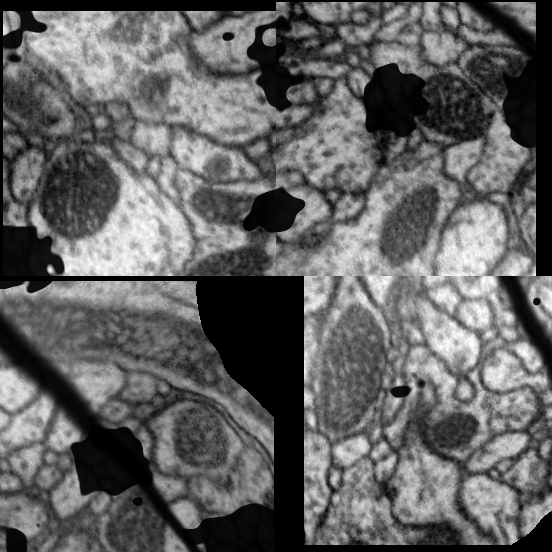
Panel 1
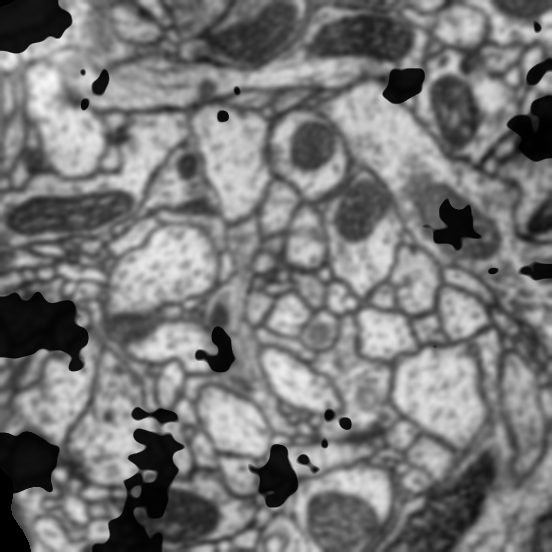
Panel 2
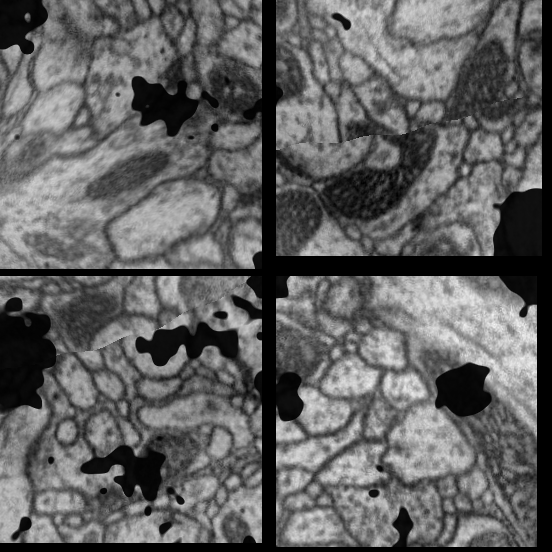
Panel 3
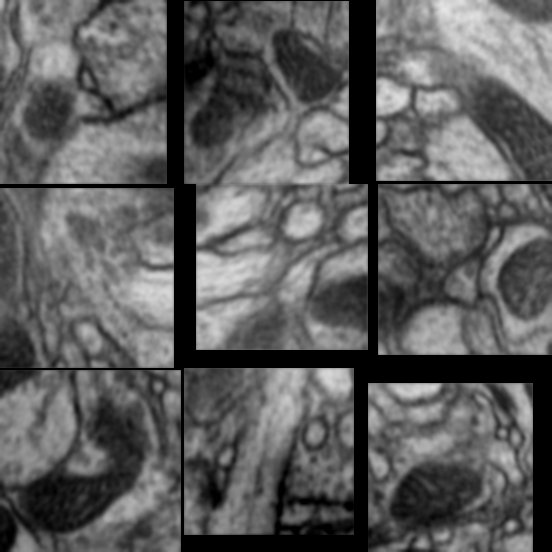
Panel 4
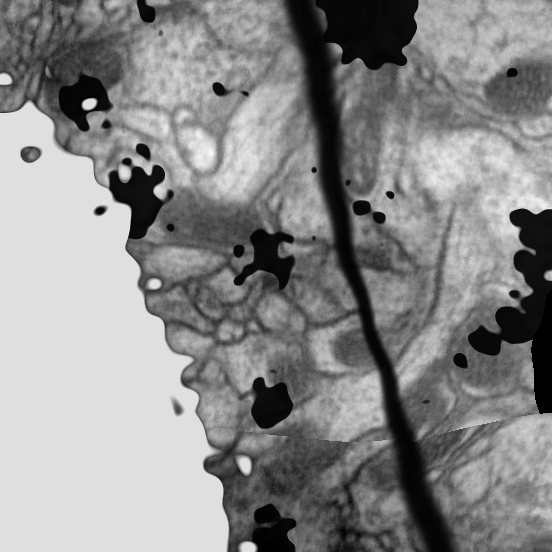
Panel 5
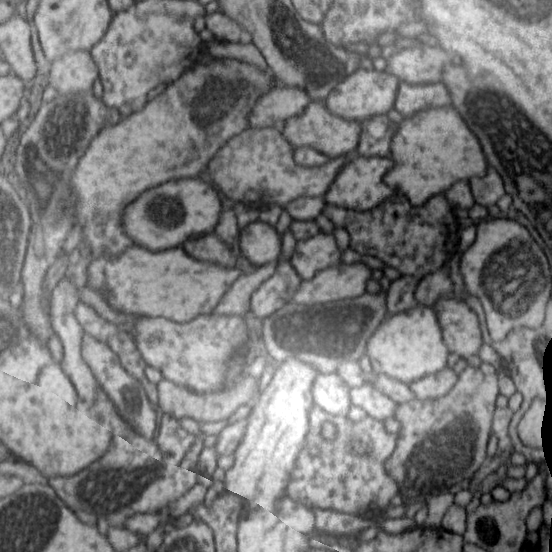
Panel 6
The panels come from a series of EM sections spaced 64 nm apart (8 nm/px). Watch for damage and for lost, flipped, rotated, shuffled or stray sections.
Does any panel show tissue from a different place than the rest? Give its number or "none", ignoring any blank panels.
none

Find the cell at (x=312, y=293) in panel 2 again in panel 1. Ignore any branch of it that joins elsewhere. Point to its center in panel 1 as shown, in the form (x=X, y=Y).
(x=48, y=478)

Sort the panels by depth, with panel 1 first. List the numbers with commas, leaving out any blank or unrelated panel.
1, 3, 4, 6, 5, 2

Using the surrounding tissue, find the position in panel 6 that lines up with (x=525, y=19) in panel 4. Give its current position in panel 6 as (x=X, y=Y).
(x=518, y=18)

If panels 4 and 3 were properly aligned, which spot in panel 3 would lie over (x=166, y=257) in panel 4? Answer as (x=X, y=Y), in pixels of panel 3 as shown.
(x=138, y=248)

